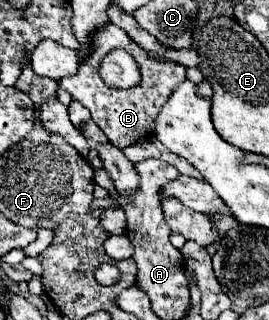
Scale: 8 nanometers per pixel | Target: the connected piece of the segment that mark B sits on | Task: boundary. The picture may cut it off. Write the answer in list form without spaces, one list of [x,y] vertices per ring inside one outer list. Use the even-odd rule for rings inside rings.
[[[108,24],[108,28],[102,28],[100,32],[96,32],[96,36],[92,36],[92,46],[94,46],[94,52],[92,52],[92,56],[88,56],[88,60],[80,62],[78,74],[70,76],[70,78],[63,78],[58,84],[64,90],[68,90],[74,100],[82,102],[82,106],[86,106],[90,110],[92,120],[100,126],[100,130],[106,134],[106,138],[116,148],[124,150],[126,146],[134,144],[136,140],[152,134],[154,120],[156,120],[160,108],[164,106],[164,100],[168,100],[168,96],[174,92],[174,88],[176,88],[176,84],[180,84],[180,80],[186,80],[186,68],[182,64],[176,64],[172,60],[164,60],[156,54],[146,52],[142,46],[138,46],[134,40],[130,40],[130,36],[122,28],[118,28],[114,24]],[[118,48],[126,50],[136,60],[136,64],[140,68],[140,84],[138,86],[110,88],[102,82],[100,62],[108,52],[118,50]]]

